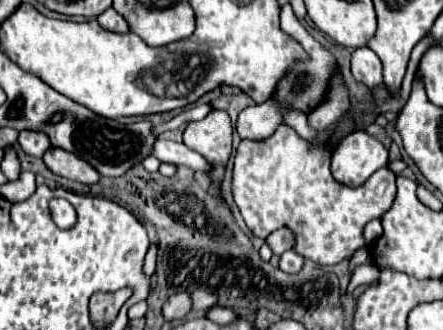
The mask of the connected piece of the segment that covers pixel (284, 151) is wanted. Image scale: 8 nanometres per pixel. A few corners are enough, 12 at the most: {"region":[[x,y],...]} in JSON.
{"region":[[287,124],[241,140],[231,192],[265,240],[289,226],[321,266],[351,260],[395,174],[333,180]]}

